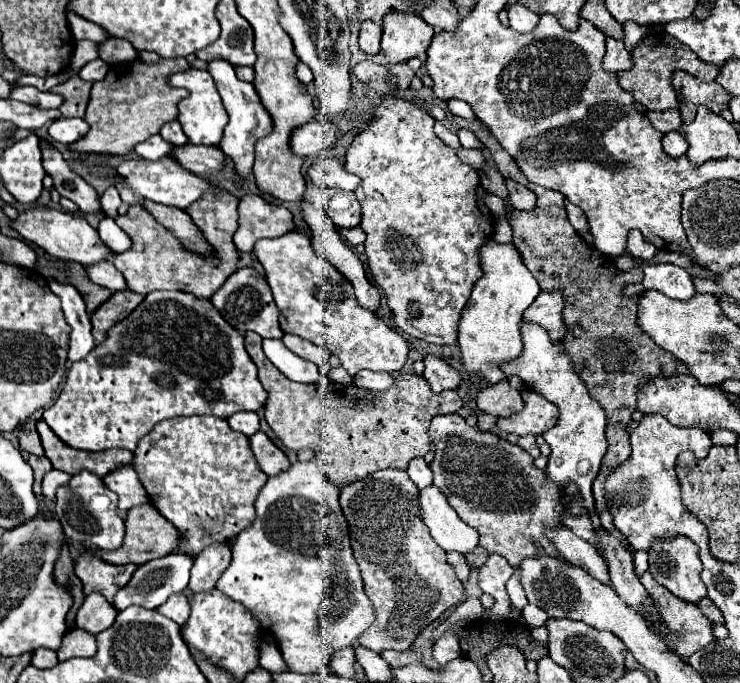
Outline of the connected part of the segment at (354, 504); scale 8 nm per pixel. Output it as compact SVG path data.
M376 471L364 479L346 483L340 489L340 505L350 527L352 551L362 571L364 589L374 605L376 615L374 623L360 635L358 643L376 653L386 649L408 651L424 627L436 621L448 607L462 601L462 583L458 581L454 567L446 561L446 553L430 537L430 531L420 517L418 487L410 481L406 471Z

